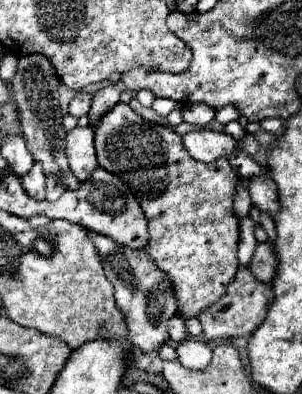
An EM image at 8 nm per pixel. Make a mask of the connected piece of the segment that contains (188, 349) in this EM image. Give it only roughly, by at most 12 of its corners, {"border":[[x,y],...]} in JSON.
{"border":[[199,338],[179,344],[179,362],[189,370],[205,370],[211,348]]}

